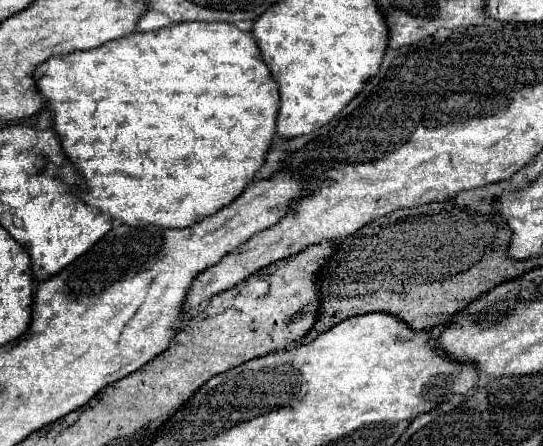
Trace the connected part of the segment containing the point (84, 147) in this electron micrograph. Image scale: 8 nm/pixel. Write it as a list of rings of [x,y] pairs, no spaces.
[[[179,22],[155,32],[133,32],[129,36],[109,40],[91,50],[79,50],[65,56],[53,56],[35,70],[35,84],[45,96],[47,106],[53,110],[53,128],[59,134],[61,146],[77,170],[87,178],[87,192],[81,192],[81,200],[101,210],[111,220],[123,224],[157,224],[165,228],[185,228],[207,216],[213,216],[223,206],[231,204],[253,176],[265,164],[265,156],[275,138],[279,88],[271,76],[271,70],[261,58],[259,46],[251,32],[239,30],[229,22]]]

